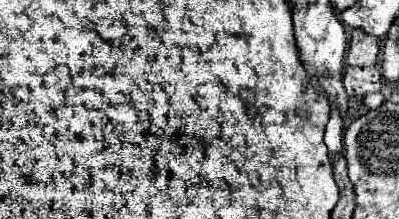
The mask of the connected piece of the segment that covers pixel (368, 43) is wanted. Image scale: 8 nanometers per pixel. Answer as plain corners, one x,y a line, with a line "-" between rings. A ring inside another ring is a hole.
354,29
346,53
346,63
352,67
372,67
378,63
378,39

